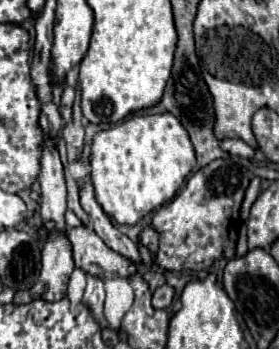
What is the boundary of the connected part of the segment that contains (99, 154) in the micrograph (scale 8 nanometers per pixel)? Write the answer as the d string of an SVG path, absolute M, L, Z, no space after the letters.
M170 112L132 116L132 120L124 120L108 130L98 132L92 142L90 178L94 184L96 200L104 208L104 212L112 216L118 224L136 224L140 218L144 218L152 210L170 202L180 190L180 186L184 184L186 176L194 170L194 166L196 166L196 154L194 154L190 136L182 126L182 122Z

